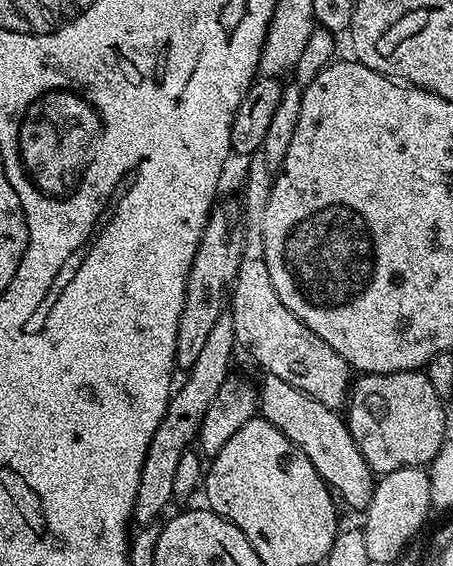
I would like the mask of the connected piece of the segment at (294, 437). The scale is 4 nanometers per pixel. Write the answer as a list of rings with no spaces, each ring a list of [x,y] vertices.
[[[265,376],[263,380],[258,385],[259,416],[278,427],[290,443],[304,452],[306,459],[314,463],[314,471],[318,471],[320,478],[341,502],[344,500],[348,504],[349,510],[366,511],[376,490],[377,478],[362,451],[358,451],[358,443],[354,443],[345,418],[337,410],[318,403],[318,399],[310,399],[310,395],[298,391],[298,387],[282,383],[282,379]]]

